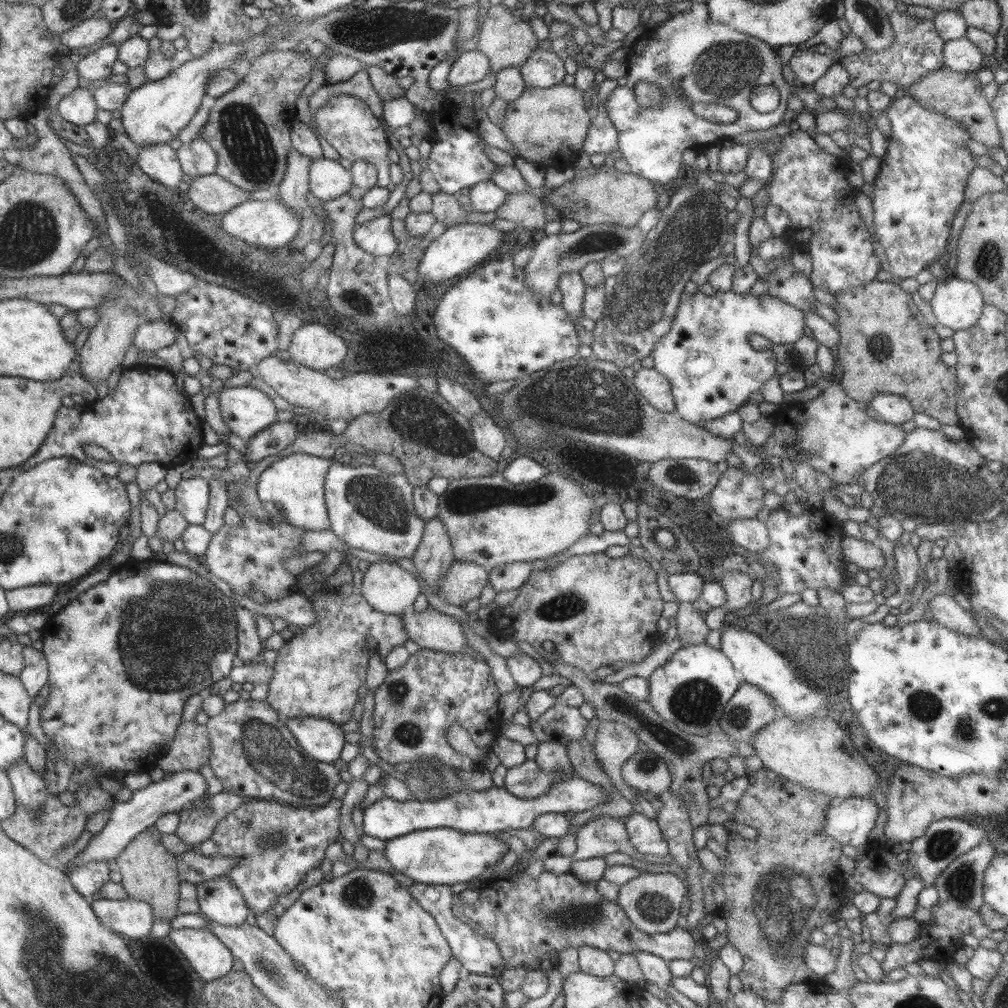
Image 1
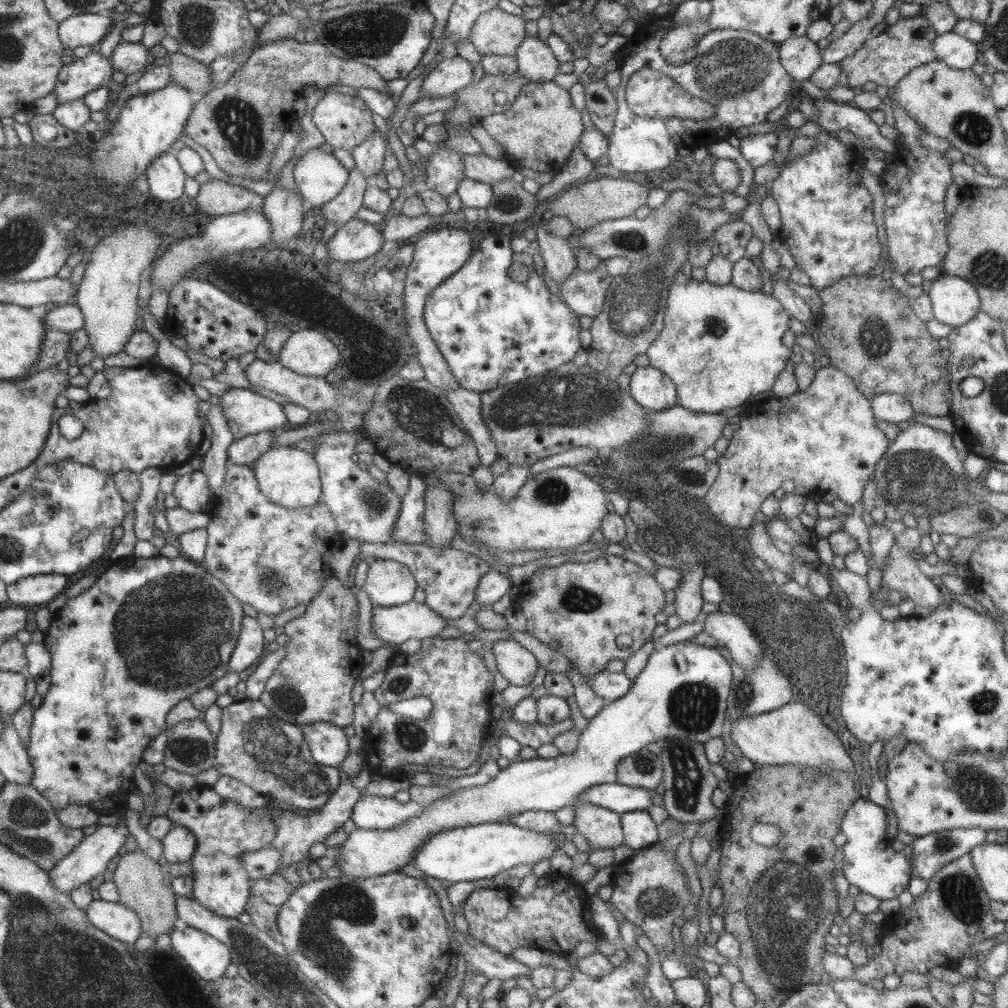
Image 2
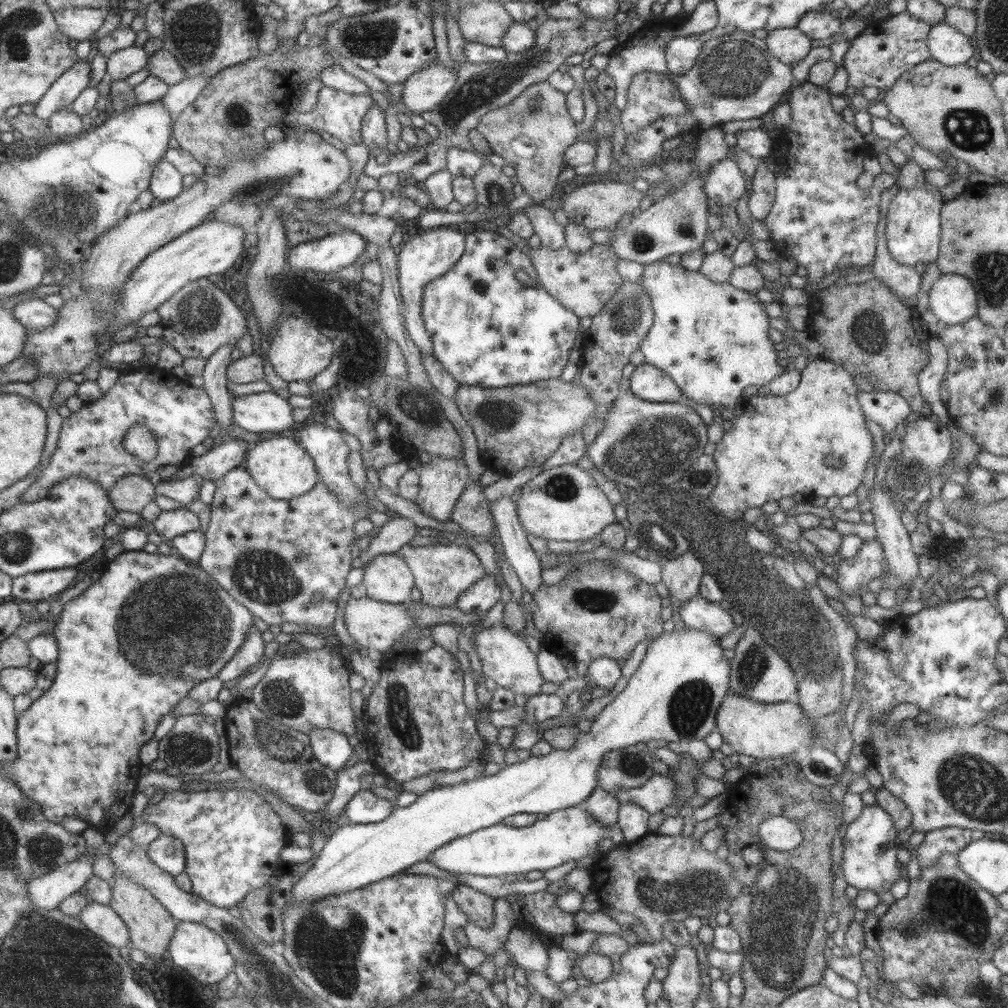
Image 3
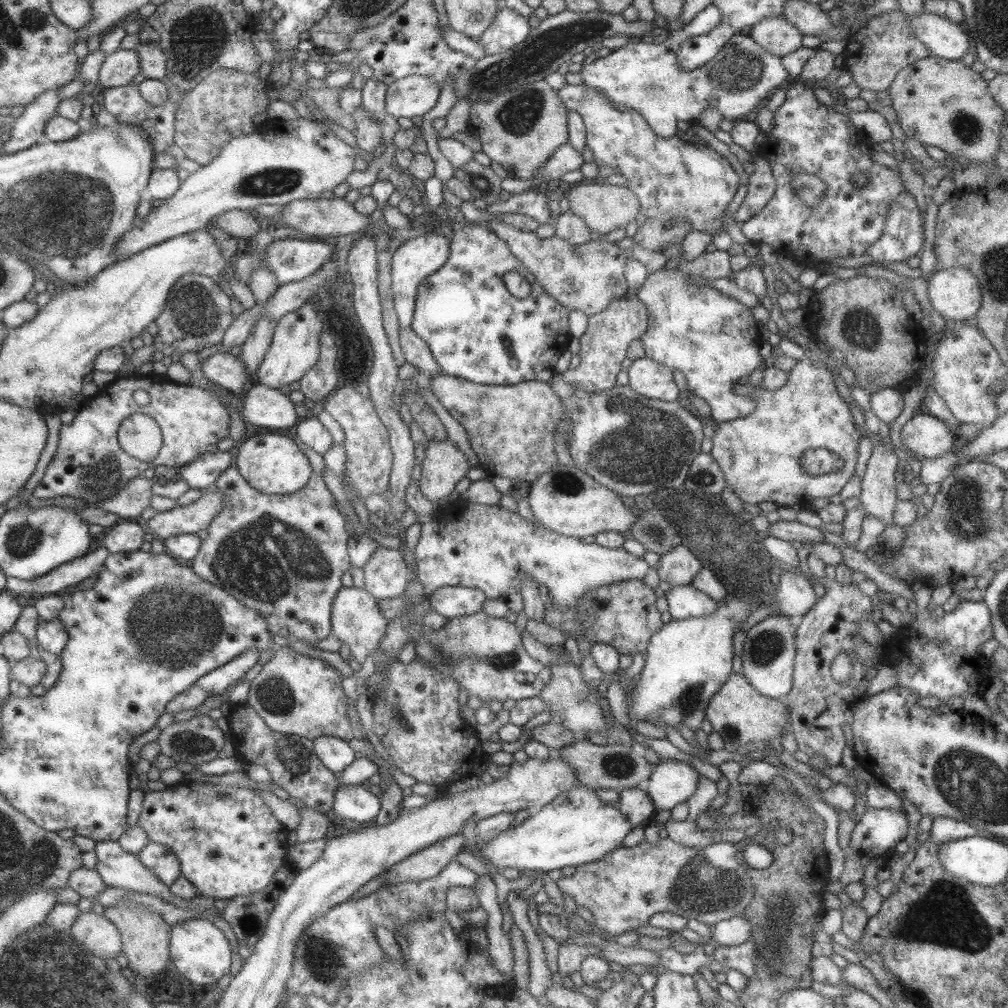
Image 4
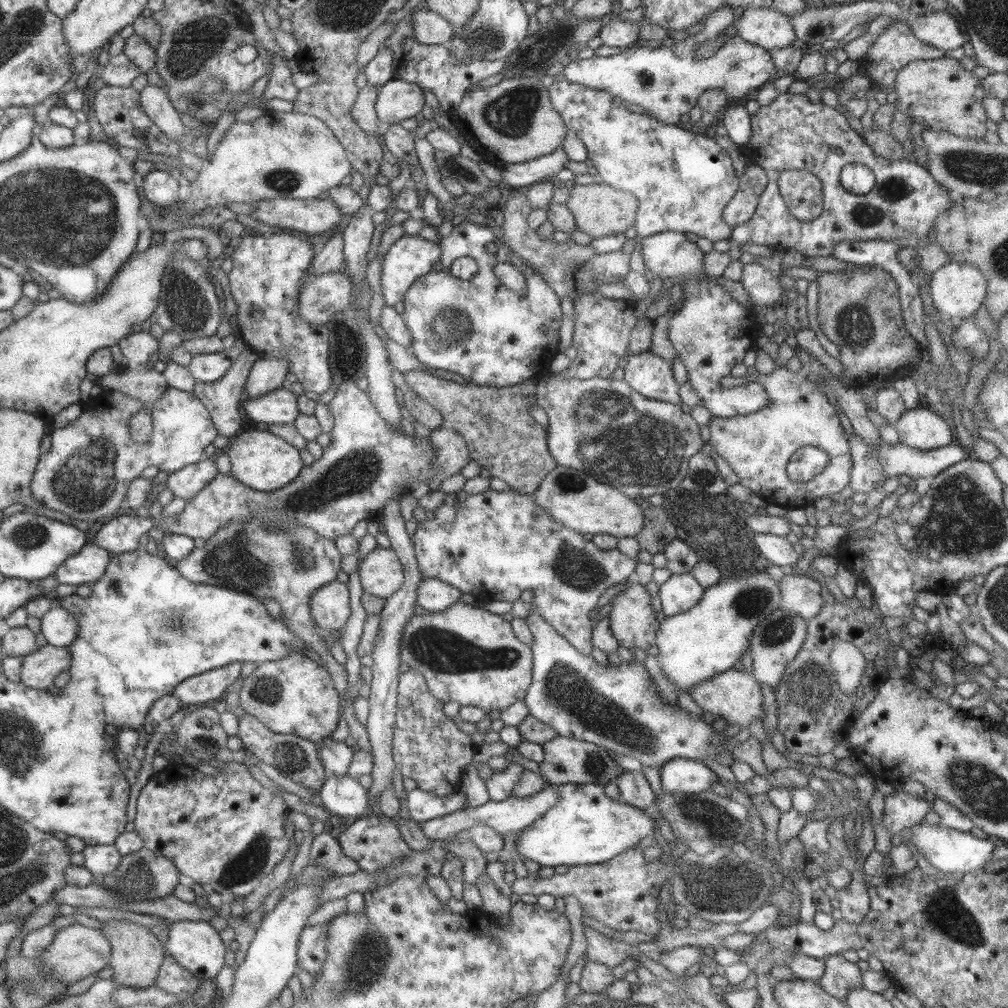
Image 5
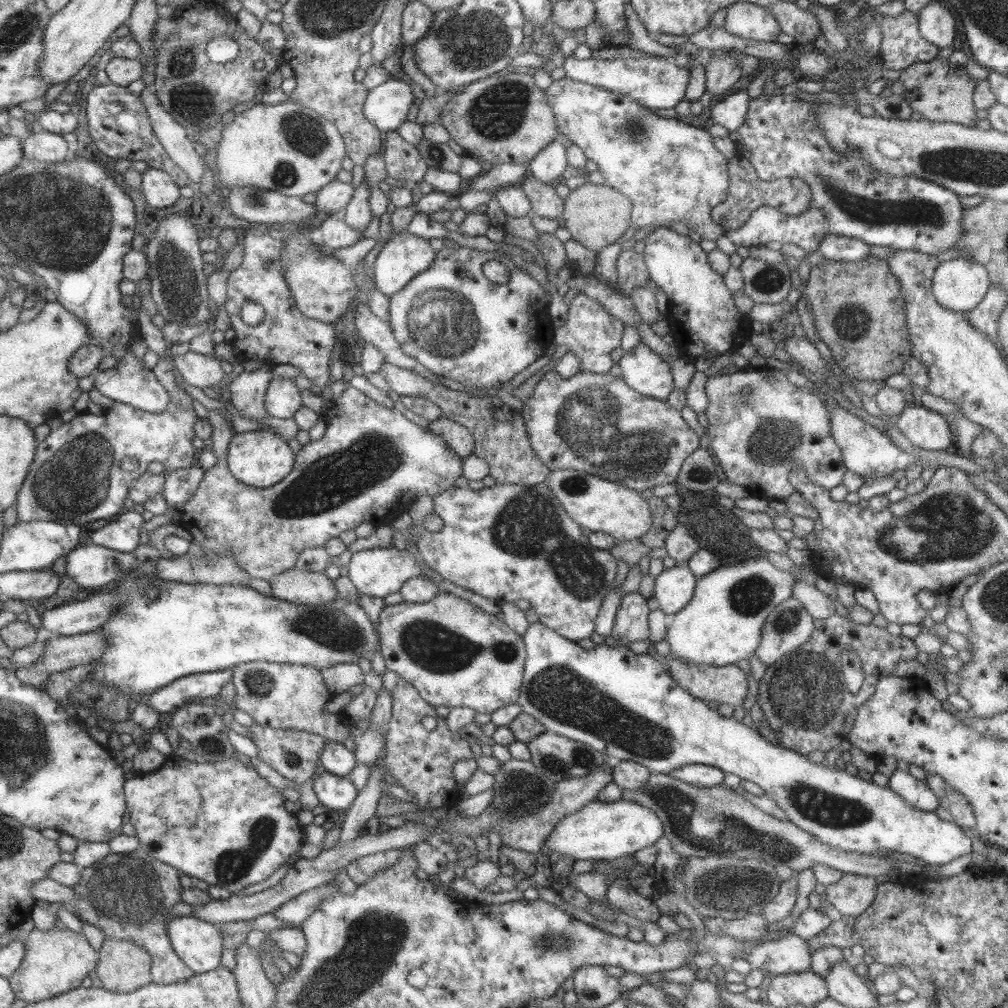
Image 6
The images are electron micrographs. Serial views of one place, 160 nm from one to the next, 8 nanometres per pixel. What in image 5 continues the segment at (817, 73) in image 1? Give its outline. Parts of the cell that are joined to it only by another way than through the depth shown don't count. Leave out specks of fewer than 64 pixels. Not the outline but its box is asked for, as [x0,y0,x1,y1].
[732,7,796,51]

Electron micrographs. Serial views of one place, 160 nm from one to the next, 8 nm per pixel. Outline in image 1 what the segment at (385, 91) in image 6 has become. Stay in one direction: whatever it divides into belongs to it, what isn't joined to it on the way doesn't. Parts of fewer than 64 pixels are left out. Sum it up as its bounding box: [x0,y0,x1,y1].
[445,48,490,88]

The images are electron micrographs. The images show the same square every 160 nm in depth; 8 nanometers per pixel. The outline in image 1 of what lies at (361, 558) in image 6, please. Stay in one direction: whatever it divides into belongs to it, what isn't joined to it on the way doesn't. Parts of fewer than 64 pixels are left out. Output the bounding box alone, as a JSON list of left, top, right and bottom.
[361,561,420,615]

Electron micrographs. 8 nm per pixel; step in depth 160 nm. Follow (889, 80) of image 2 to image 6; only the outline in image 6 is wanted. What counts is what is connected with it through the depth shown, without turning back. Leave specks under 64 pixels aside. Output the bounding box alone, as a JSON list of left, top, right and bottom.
[870,9,938,70]

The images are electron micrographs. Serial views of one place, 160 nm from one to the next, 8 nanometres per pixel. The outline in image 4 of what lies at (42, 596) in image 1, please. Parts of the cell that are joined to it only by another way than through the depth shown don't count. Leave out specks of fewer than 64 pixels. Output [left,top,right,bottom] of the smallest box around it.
[4,546,108,597]

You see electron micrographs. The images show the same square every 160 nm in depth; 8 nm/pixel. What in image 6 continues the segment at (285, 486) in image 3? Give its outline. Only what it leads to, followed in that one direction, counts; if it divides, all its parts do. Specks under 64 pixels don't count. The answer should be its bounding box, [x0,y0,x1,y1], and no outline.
[225,429,294,489]

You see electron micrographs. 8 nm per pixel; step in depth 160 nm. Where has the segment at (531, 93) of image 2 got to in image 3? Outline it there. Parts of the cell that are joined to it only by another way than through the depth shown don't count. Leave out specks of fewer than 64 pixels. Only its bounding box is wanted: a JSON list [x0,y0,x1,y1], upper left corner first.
[475,81,579,204]

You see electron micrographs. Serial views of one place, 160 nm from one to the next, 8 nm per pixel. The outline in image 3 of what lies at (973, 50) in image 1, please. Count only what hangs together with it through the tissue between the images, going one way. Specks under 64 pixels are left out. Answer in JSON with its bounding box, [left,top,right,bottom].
[925,21,973,66]

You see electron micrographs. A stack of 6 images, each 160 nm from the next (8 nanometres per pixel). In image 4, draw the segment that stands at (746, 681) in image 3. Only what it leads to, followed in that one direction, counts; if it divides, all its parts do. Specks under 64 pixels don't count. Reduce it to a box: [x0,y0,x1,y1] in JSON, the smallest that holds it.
[740,615,796,704]

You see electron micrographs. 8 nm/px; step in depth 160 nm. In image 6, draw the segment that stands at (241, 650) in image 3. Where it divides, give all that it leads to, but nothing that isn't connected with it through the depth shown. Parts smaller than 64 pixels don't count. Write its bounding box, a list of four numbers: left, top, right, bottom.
[142,668,232,713]

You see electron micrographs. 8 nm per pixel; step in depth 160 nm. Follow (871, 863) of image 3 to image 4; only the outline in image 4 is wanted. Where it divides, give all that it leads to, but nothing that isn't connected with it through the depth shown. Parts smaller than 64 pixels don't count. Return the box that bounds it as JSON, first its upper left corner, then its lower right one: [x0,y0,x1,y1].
[849,808,907,866]

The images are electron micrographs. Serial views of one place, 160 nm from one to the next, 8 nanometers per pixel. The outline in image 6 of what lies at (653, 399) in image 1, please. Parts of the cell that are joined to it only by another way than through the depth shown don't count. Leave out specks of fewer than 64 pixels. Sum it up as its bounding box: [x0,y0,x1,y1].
[617,342,675,401]

